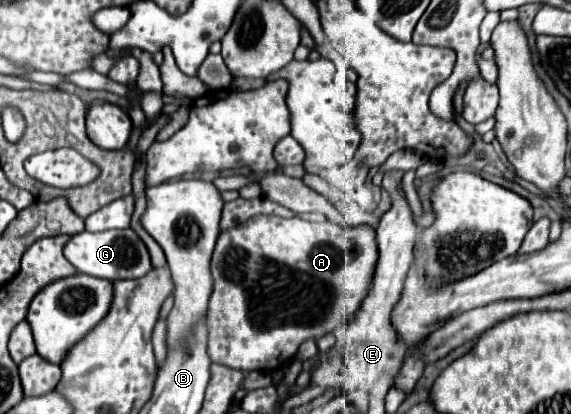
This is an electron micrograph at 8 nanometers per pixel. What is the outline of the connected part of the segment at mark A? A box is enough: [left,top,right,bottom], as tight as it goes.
[209,216,379,370]

